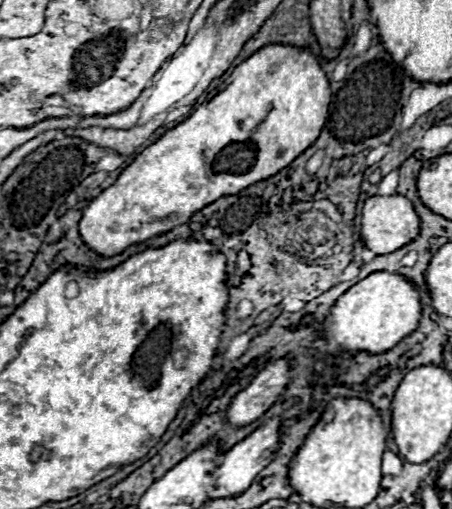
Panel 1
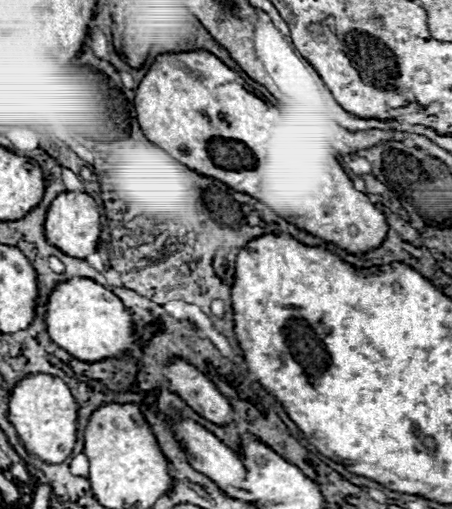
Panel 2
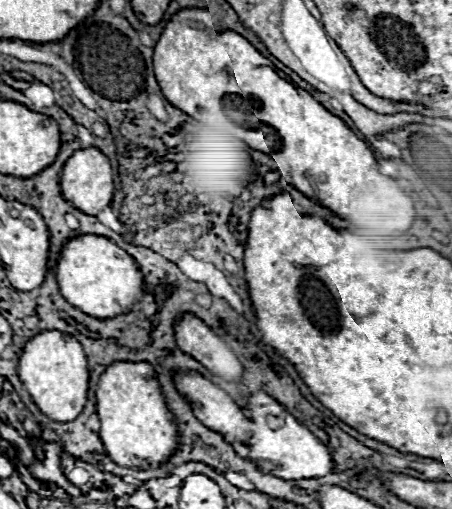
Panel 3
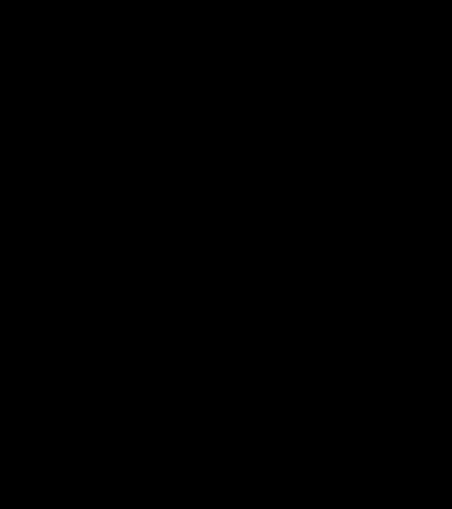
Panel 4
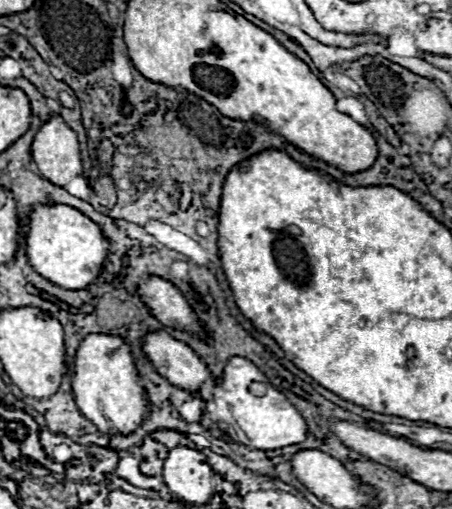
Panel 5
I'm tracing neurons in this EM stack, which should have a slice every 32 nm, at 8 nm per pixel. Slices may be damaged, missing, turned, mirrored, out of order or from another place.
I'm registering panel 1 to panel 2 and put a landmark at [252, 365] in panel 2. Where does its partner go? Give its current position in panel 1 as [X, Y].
[210, 361]

